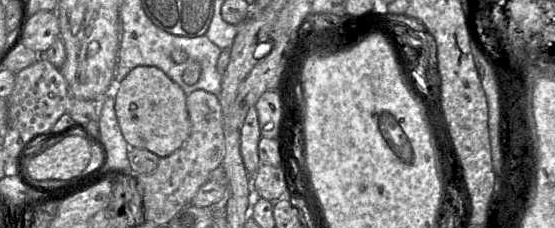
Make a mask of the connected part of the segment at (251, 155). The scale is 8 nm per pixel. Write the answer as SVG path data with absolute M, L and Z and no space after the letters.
M255 106L249 108L240 129L240 154L246 172L254 175L260 165L258 157L258 142L261 138L257 110Z

